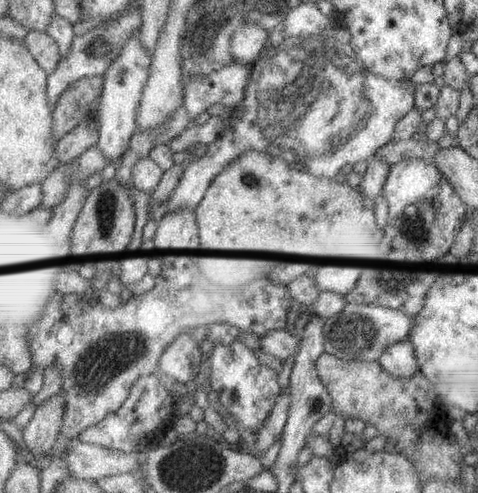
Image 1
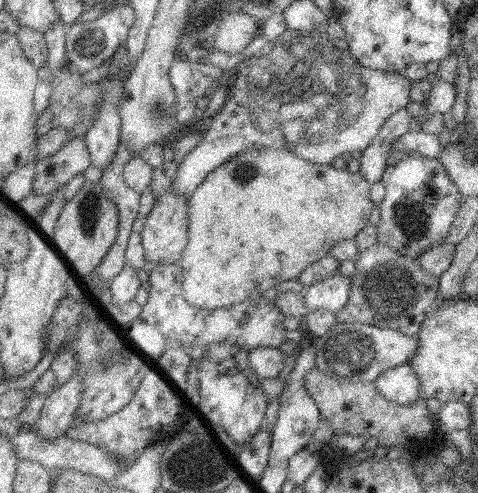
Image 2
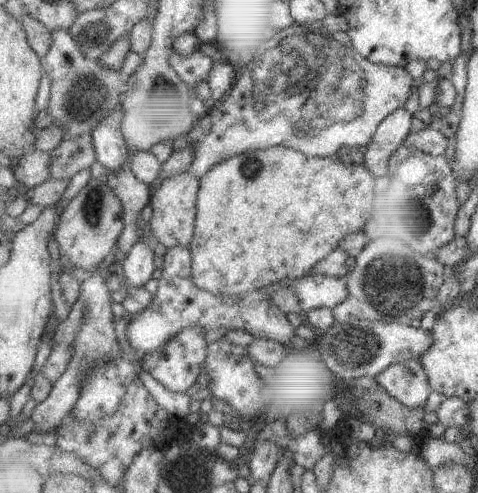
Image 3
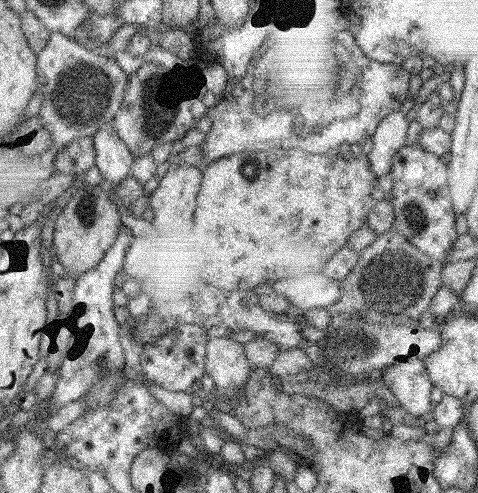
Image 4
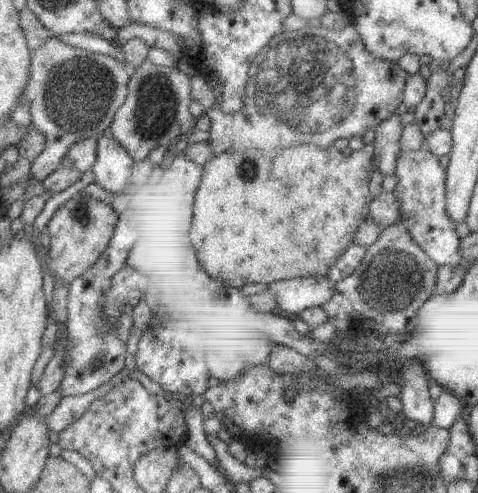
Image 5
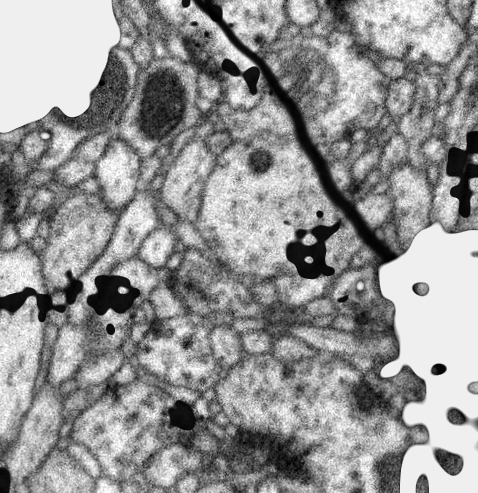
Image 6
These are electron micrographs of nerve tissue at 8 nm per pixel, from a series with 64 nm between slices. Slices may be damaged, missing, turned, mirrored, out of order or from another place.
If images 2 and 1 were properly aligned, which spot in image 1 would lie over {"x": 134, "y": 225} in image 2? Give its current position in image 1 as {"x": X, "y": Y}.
{"x": 144, "y": 228}

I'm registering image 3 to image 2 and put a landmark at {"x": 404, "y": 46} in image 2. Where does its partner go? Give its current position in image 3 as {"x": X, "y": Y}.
{"x": 407, "y": 43}

